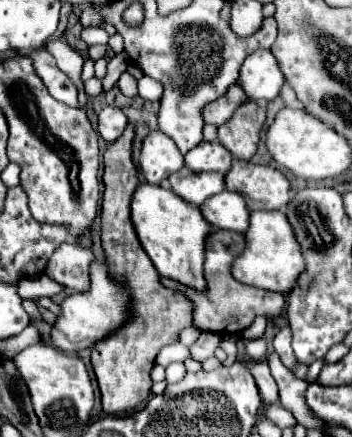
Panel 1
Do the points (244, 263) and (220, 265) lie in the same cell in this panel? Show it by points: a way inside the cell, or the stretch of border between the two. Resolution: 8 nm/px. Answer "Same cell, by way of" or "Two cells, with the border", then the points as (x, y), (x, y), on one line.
Two cells, with the border (243, 234), (245, 246), (243, 246), (242, 253), (234, 259), (230, 269), (231, 274), (240, 283), (258, 287), (258, 289), (279, 291), (285, 294)

